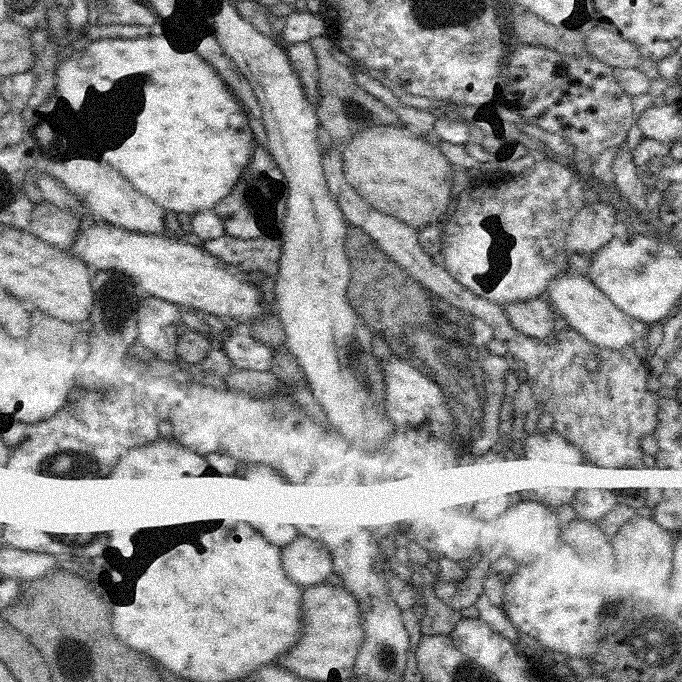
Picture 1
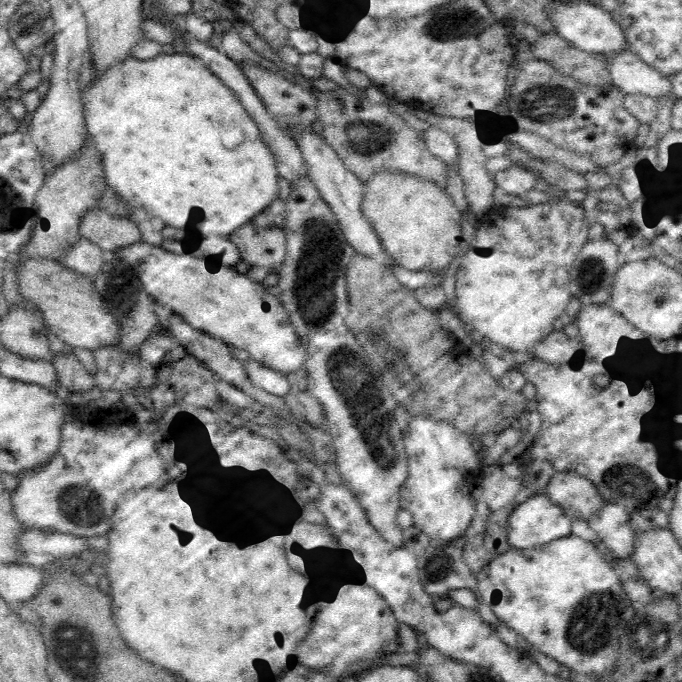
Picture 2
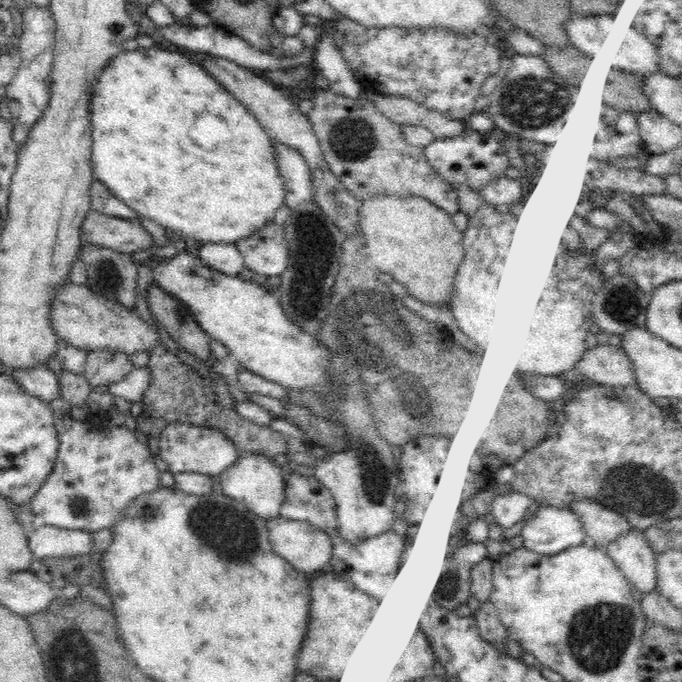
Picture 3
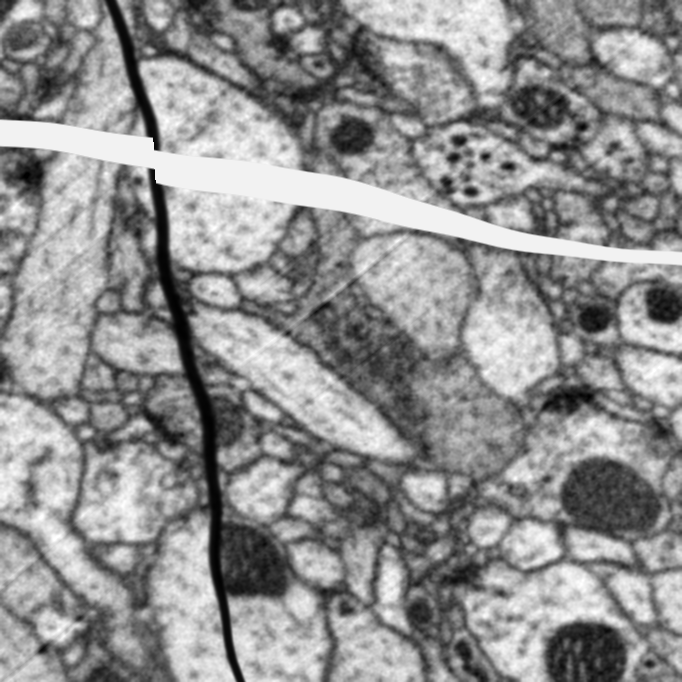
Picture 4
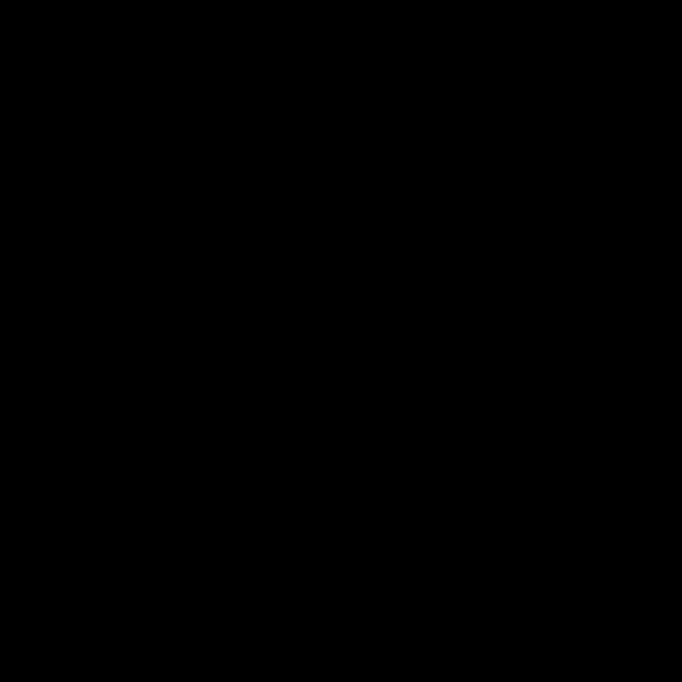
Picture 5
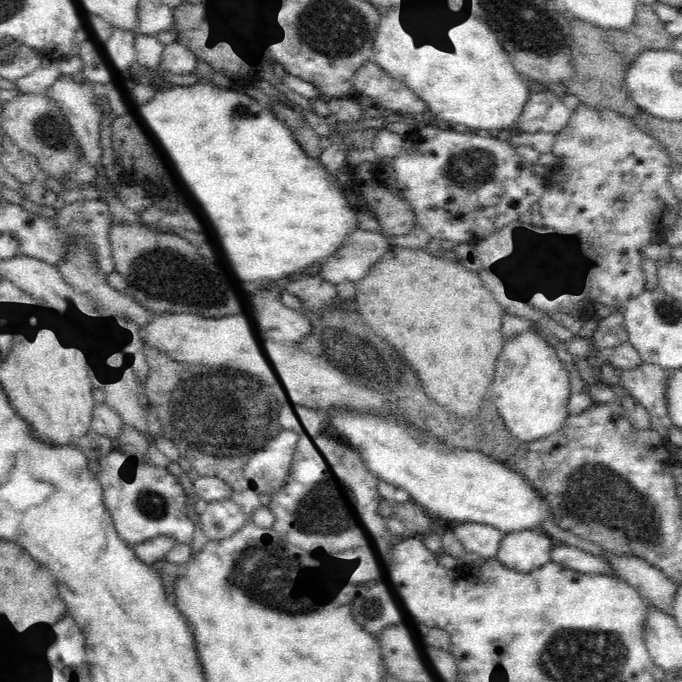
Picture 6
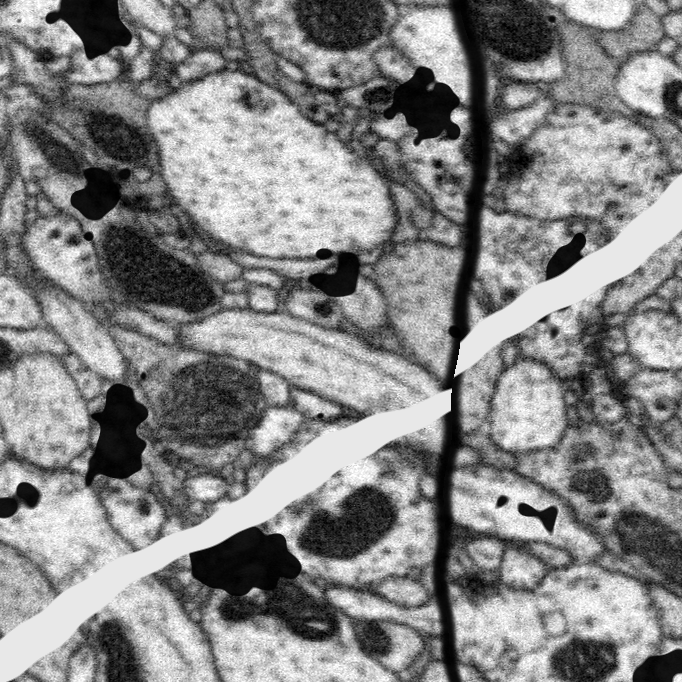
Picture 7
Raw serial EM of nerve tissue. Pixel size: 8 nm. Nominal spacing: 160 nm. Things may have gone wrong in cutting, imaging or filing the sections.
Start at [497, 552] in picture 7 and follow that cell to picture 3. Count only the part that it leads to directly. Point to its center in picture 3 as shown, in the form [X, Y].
[511, 508]

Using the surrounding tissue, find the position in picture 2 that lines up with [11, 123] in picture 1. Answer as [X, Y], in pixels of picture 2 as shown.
[18, 134]

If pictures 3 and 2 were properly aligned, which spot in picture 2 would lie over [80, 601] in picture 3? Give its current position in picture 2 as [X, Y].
[93, 607]

